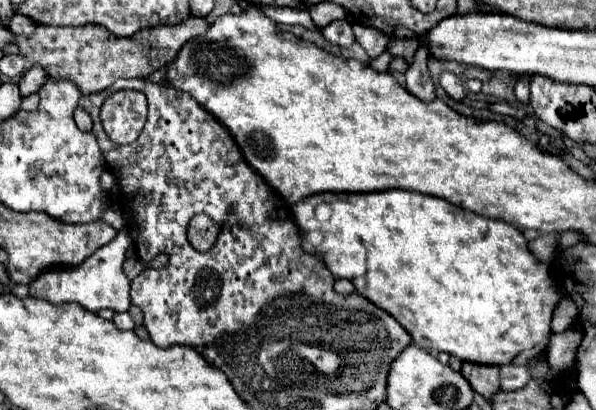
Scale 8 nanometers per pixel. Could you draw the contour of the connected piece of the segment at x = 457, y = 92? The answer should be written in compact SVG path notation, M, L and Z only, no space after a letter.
M442 72L442 74L440 74L440 86L444 88L444 92L446 92L450 98L454 98L454 100L462 100L462 98L464 98L466 88L464 88L464 82L462 82L460 76L454 76L454 74L450 74L450 72Z

